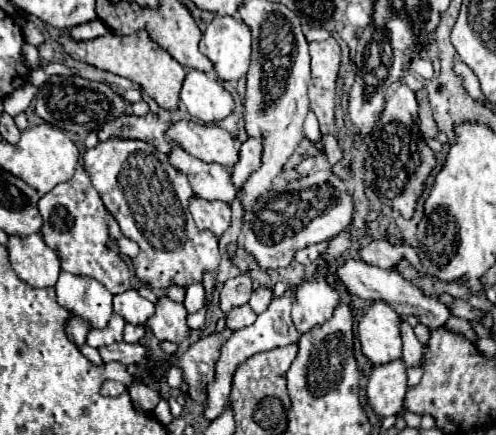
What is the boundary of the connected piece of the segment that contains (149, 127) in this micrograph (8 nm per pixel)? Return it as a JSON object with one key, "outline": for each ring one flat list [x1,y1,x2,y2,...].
{"outline":[[149,113,145,117,125,115,125,117,119,117,117,121,105,123,99,129,99,141,107,141,107,139,113,139,113,137,119,137,119,139,141,139,141,141,147,141,149,145,153,145,157,151,167,153,169,145,171,145,165,139,167,127,169,127,169,123,161,121,153,113]]}

